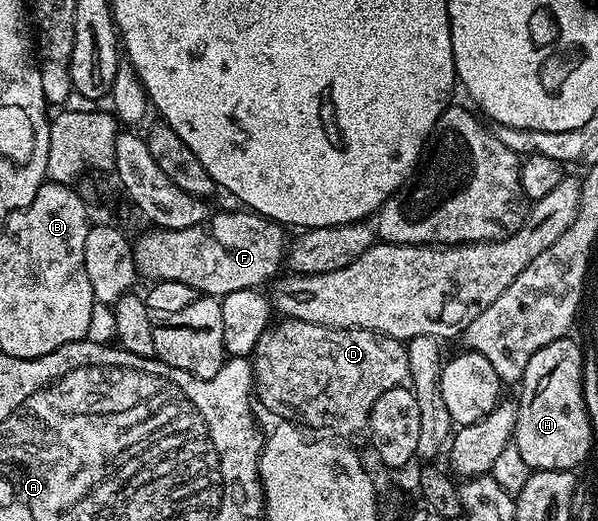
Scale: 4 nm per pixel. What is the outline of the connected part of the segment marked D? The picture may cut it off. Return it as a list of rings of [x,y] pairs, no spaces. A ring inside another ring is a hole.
[[[295,320],[278,322],[264,331],[254,351],[254,394],[259,405],[261,402],[270,413],[281,414],[284,417],[281,419],[332,436],[363,435],[368,428],[374,400],[378,400],[382,392],[390,392],[390,388],[409,381],[408,348],[399,338],[389,338],[374,330],[335,330],[332,326]]]

